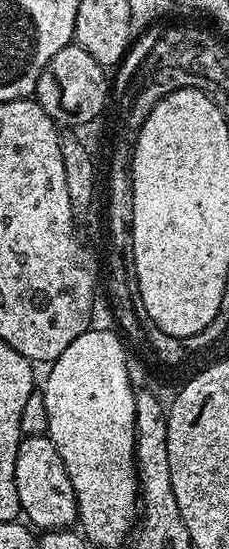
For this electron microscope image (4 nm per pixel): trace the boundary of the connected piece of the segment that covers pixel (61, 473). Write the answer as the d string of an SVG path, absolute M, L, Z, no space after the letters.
M26 435L16 451L16 495L22 504L25 520L38 531L57 531L73 526L78 519L78 504L74 498L72 479L60 459L60 451L49 435Z

